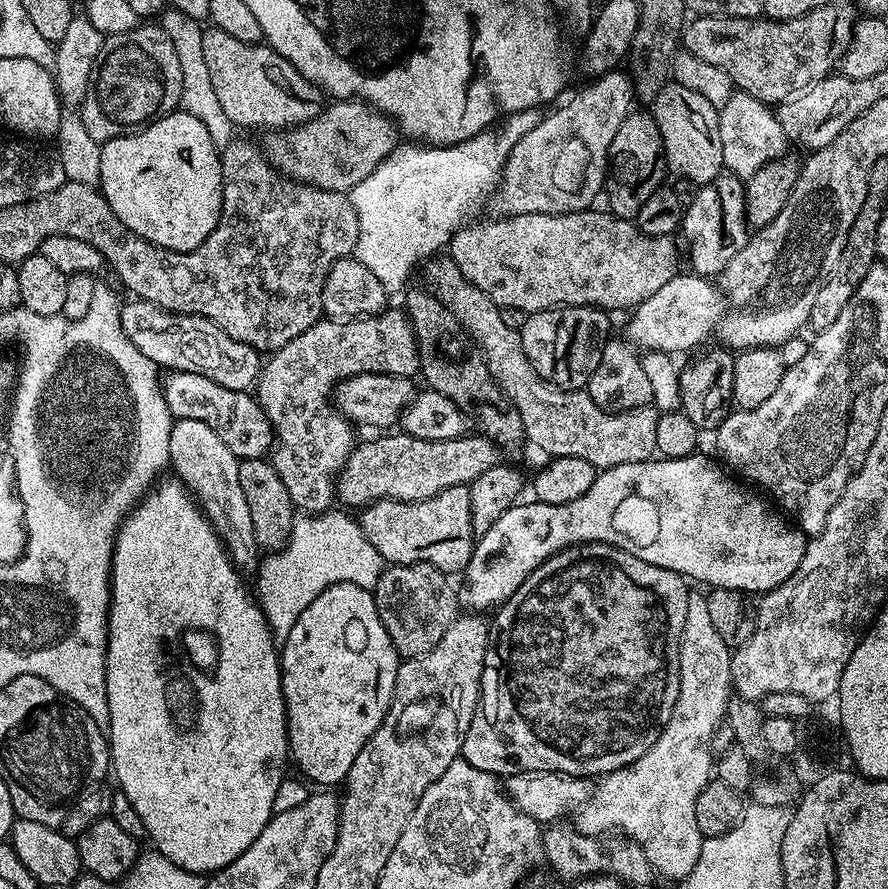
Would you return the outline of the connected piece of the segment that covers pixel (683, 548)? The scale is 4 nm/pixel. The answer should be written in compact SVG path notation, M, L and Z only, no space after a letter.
M700 455L677 460L653 458L605 468L597 475L594 486L590 486L582 498L574 498L574 502L513 504L484 536L475 541L468 567L462 573L463 607L476 614L487 613L487 608L499 608L543 560L569 546L588 544L613 544L615 548L634 554L634 558L642 558L642 562L674 570L689 581L701 580L709 589L733 588L745 594L774 590L798 570L808 549L809 537L791 523L784 524L785 517L763 495L755 496L751 487L733 478L719 463L716 465Z

